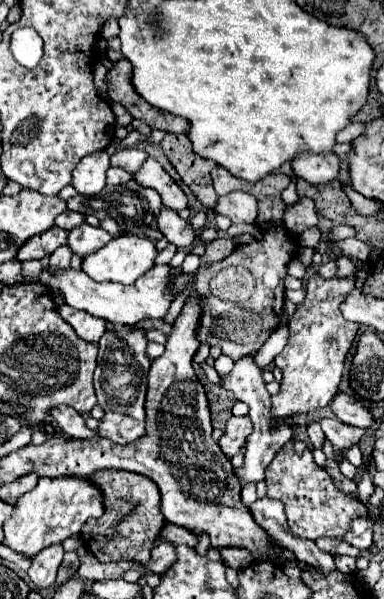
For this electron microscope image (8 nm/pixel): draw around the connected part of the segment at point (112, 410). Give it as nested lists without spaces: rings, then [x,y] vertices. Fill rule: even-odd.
[[[119,327],[105,331],[99,339],[99,357],[95,369],[95,395],[105,415],[97,427],[97,435],[111,439],[113,443],[127,445],[145,433],[145,395],[147,395],[147,373],[149,361],[145,357],[147,337],[145,331],[131,331],[131,327]]]

